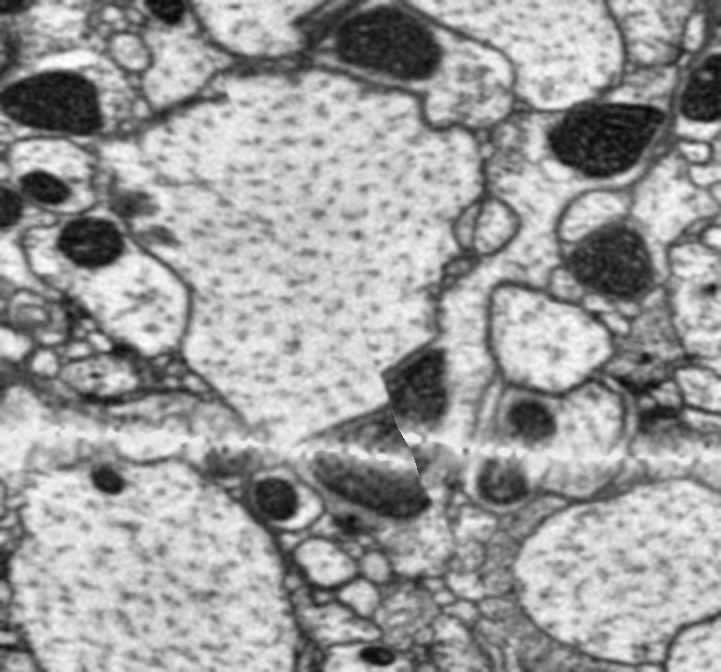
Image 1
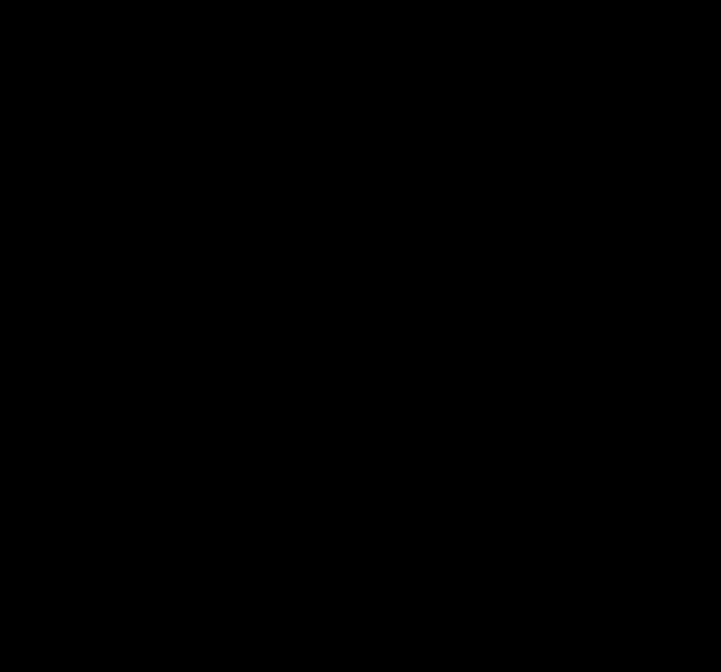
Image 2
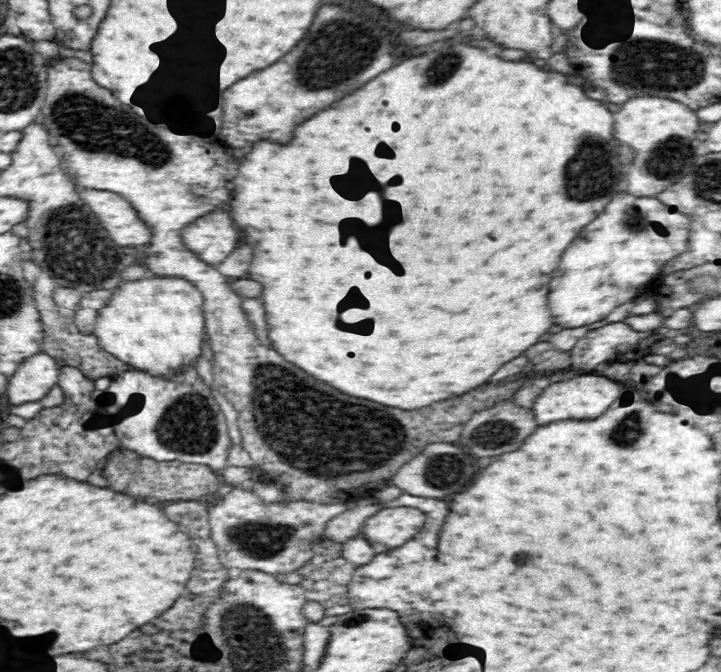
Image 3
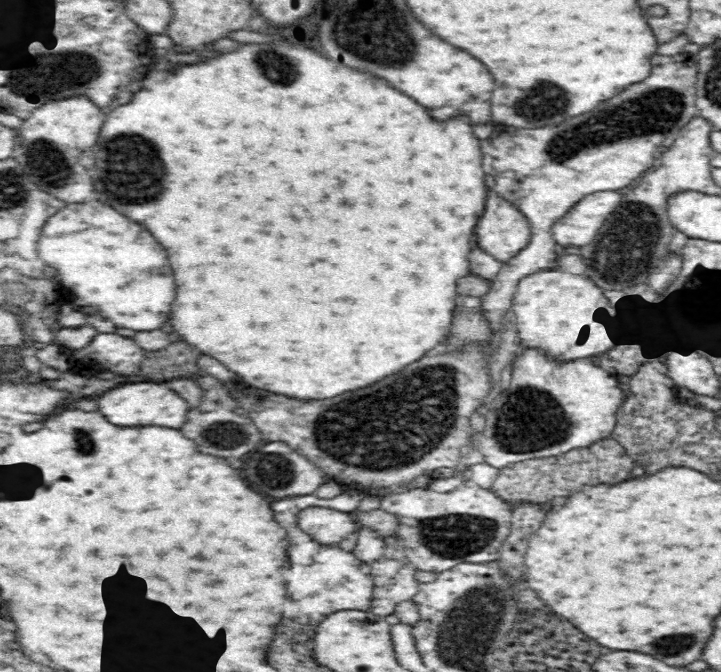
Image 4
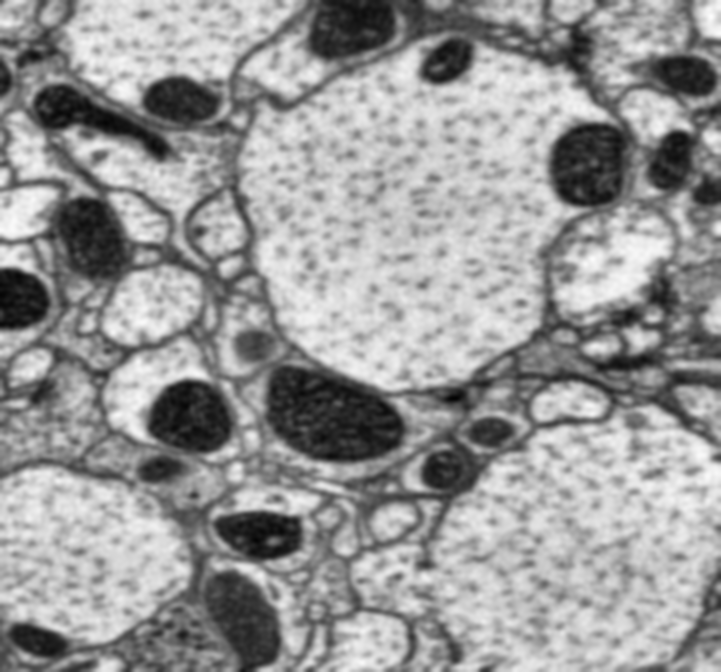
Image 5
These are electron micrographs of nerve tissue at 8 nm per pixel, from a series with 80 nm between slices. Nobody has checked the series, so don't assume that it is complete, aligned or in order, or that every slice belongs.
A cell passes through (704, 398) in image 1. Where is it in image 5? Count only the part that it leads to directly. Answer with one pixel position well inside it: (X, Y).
(32, 365)

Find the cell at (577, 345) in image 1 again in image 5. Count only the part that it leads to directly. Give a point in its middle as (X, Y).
(147, 304)

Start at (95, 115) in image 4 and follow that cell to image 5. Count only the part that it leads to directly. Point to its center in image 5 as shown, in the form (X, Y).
(650, 117)

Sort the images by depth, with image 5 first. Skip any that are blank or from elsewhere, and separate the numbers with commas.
5, 4, 3, 1

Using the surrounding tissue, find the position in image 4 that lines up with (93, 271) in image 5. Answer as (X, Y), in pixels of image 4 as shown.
(627, 271)

